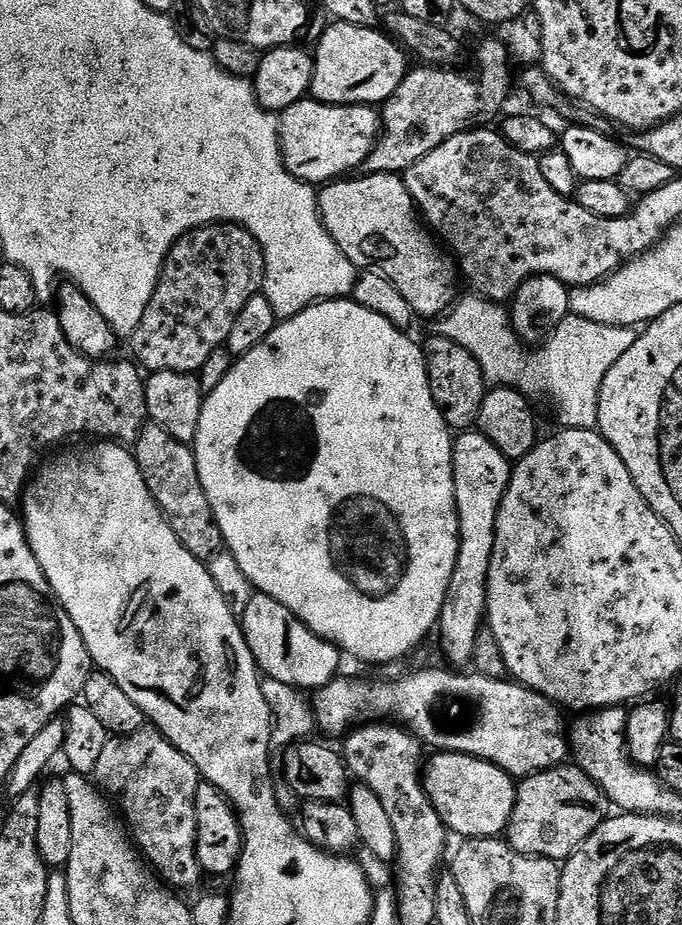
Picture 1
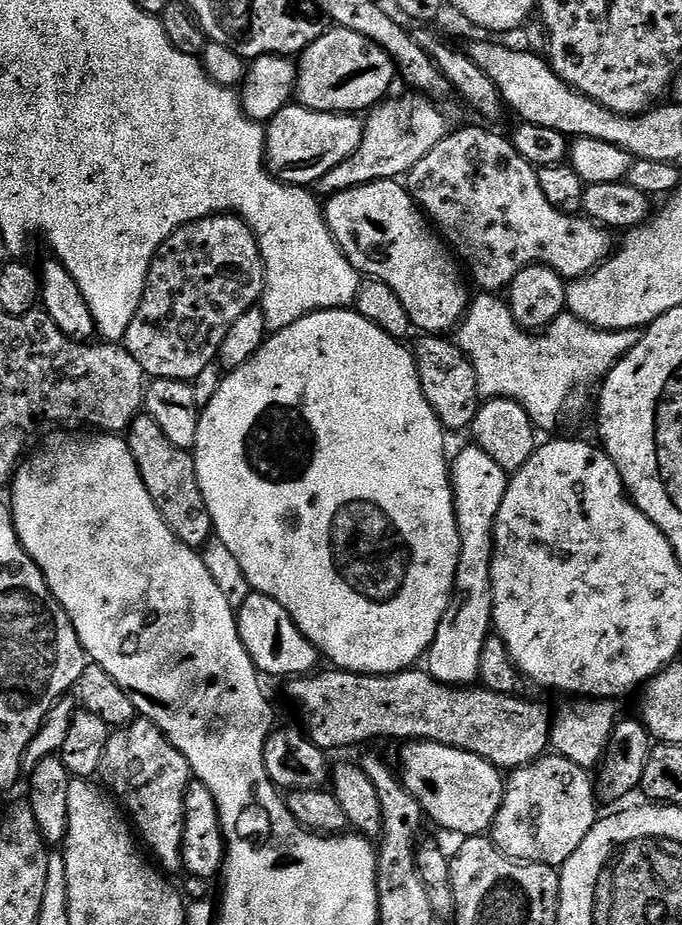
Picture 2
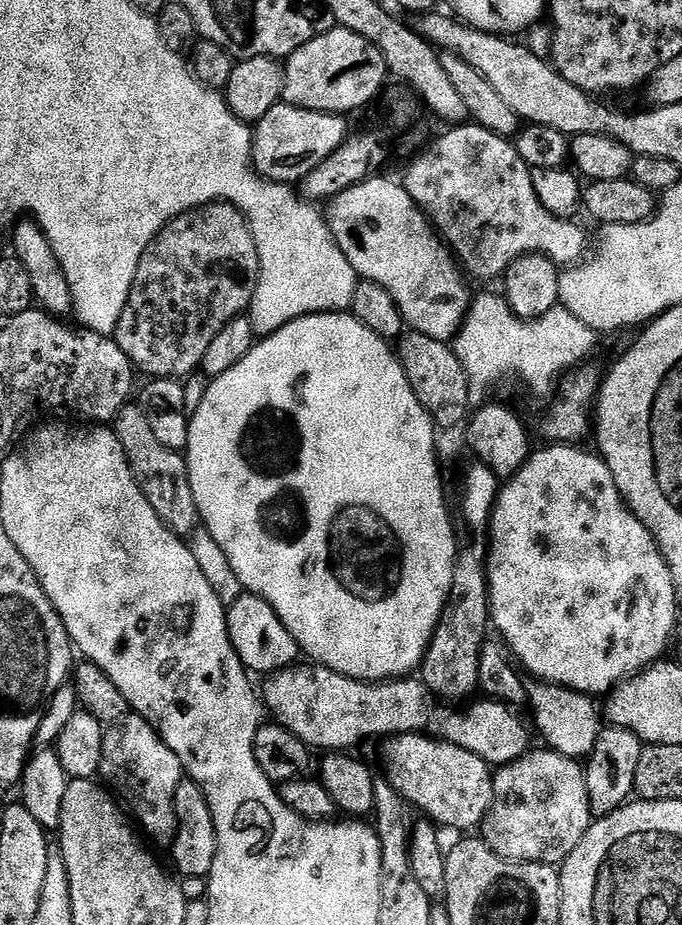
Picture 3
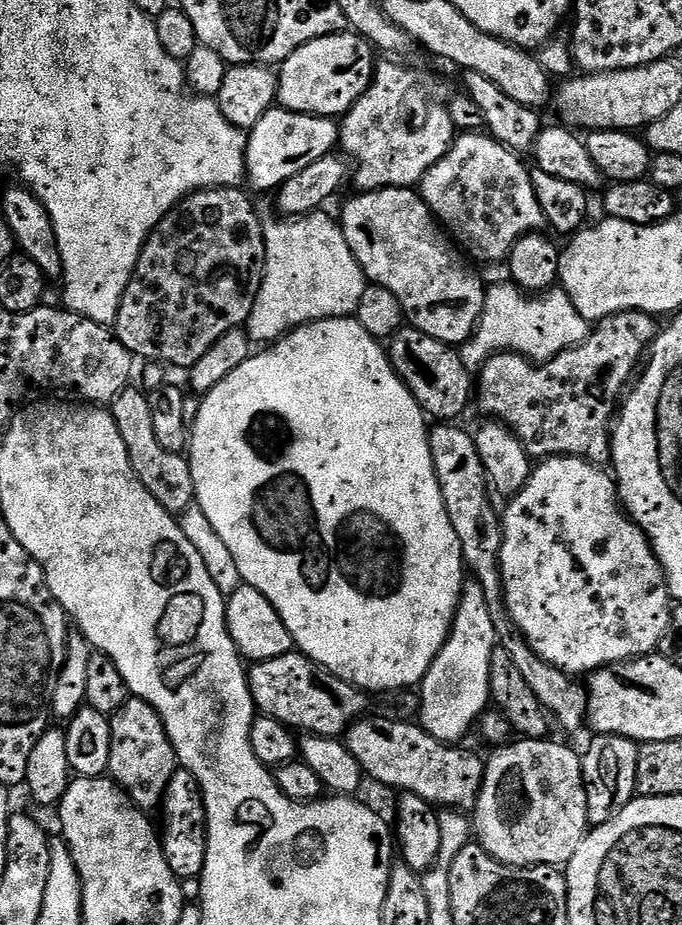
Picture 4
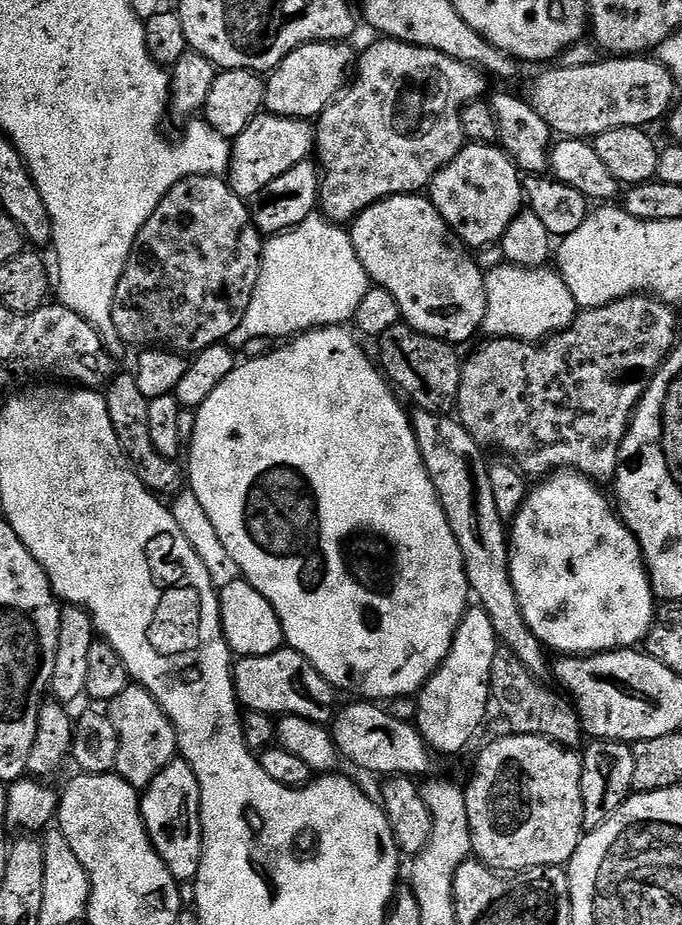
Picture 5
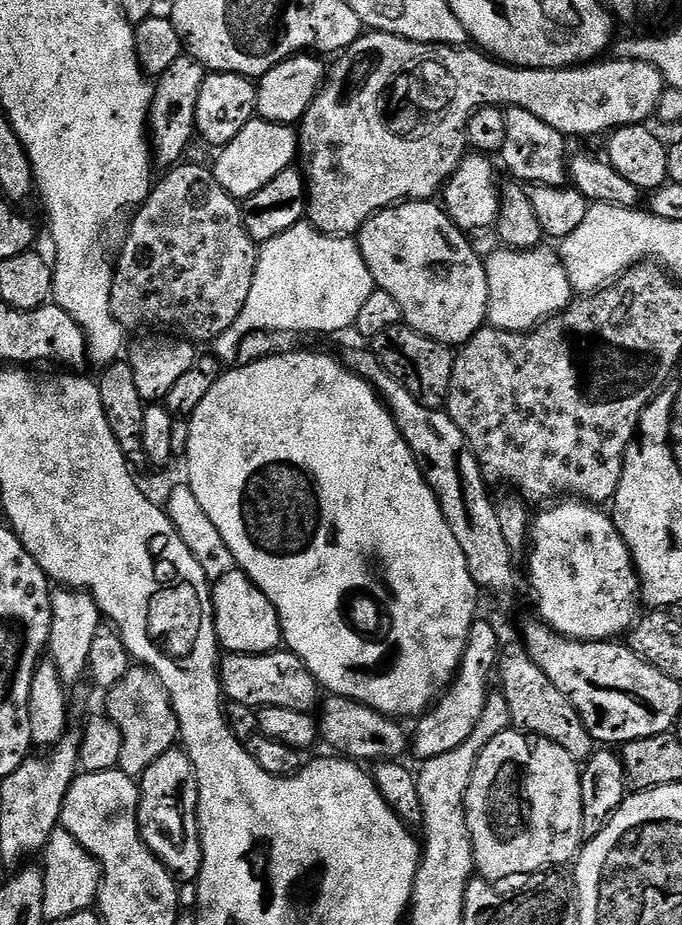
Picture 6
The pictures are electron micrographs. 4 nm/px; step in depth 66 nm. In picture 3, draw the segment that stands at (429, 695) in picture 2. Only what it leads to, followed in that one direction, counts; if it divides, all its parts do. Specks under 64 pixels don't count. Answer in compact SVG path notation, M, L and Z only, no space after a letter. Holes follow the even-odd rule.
M297 662L289 667L281 668L269 675L262 688L262 704L265 709L272 711L271 719L286 730L293 732L309 749L324 748L325 753L352 750L355 744L368 740L371 736L384 738L389 735L400 736L403 732L429 731L428 727L436 720L437 697L424 685L420 678L397 678L383 682L355 680L343 676L322 664L315 662ZM483 699L465 712L448 712L438 717L435 735L449 744L470 750L470 754L478 754L478 758L485 760L489 766L509 764L529 751L528 728L508 704L498 699Z

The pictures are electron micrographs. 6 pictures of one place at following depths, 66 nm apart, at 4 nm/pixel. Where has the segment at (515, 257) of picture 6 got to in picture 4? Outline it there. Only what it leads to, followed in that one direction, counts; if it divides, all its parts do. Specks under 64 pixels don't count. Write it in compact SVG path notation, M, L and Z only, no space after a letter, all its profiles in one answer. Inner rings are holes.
M511 282L496 284L487 289L484 293L484 309L480 315L480 322L476 326L476 331L465 342L459 345L458 351L462 362L469 370L479 369L492 356L497 356L499 352L517 352L520 356L525 356L527 360L533 362L543 362L553 360L558 354L562 354L567 348L578 346L588 339L590 331L589 321L574 310L574 302L564 293L563 288L556 286L543 294L529 294L516 287Z

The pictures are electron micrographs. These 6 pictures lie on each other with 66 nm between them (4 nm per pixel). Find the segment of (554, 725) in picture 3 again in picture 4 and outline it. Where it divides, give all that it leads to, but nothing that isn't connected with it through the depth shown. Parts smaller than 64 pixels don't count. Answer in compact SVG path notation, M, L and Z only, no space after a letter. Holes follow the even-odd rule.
M440 422L428 433L430 454L434 458L434 474L440 483L442 498L446 506L446 514L450 518L450 526L454 526L454 534L458 534L458 542L462 542L464 563L467 571L482 586L482 594L486 594L486 602L490 606L490 619L494 622L494 630L498 637L499 647L510 654L511 661L518 666L519 673L526 678L530 690L544 707L544 711L556 720L568 732L576 732L585 727L588 719L588 691L583 683L575 684L573 677L561 672L550 662L546 662L532 648L532 641L523 636L512 616L504 606L504 584L500 581L500 534L502 520L492 509L492 500L488 497L490 485L488 475L484 472L482 458L478 458L476 437L471 431L463 432L455 423Z

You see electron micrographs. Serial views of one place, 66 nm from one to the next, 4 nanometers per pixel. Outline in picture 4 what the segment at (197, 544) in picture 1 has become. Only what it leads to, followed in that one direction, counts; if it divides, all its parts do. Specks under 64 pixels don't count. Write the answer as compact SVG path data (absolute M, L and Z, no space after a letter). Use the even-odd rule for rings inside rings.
M136 386L124 388L122 394L118 394L118 398L112 401L110 413L115 425L118 426L119 433L122 434L123 441L126 442L126 454L130 454L130 466L134 466L134 474L138 474L138 482L142 482L142 486L146 486L146 490L150 490L150 494L154 494L156 501L158 501L167 512L173 514L183 512L196 498L194 478L190 474L188 457L179 452L166 450L166 446L162 446L162 442L158 442L157 436L154 435L154 421L150 414L148 392Z

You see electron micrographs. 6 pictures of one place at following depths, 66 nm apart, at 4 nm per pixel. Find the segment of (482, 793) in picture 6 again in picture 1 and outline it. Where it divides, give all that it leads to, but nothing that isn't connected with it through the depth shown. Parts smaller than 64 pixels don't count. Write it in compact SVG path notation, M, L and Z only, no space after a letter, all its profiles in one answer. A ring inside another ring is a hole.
M561 766L535 772L533 776L523 777L517 783L516 801L506 833L507 842L514 851L524 856L544 856L547 860L567 861L606 819L604 804L604 793L581 768Z

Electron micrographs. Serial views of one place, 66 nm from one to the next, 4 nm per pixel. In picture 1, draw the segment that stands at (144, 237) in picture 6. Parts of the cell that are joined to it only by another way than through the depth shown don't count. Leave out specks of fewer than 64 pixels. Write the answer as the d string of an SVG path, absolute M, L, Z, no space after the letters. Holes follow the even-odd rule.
M209 224L207 228L196 228L186 233L164 260L160 281L150 298L150 306L146 306L142 322L138 322L132 331L131 355L135 363L149 373L199 373L210 354L227 345L230 330L234 330L234 322L238 314L242 314L242 306L246 306L246 302L250 302L250 298L257 295L263 286L264 251L245 228L239 228L236 224Z

